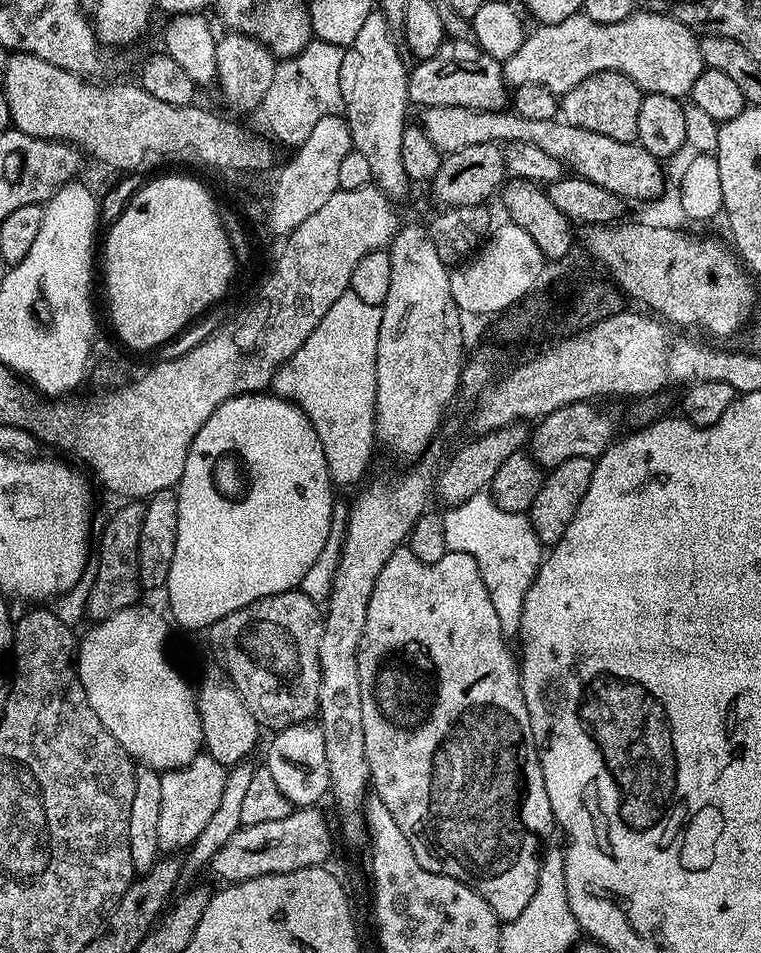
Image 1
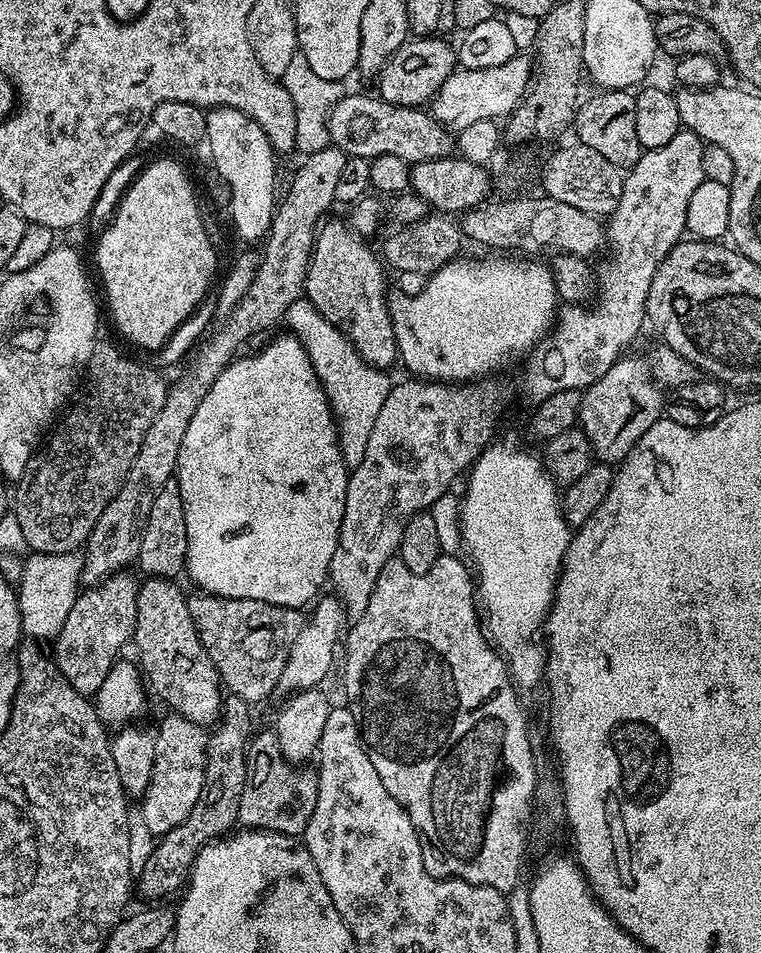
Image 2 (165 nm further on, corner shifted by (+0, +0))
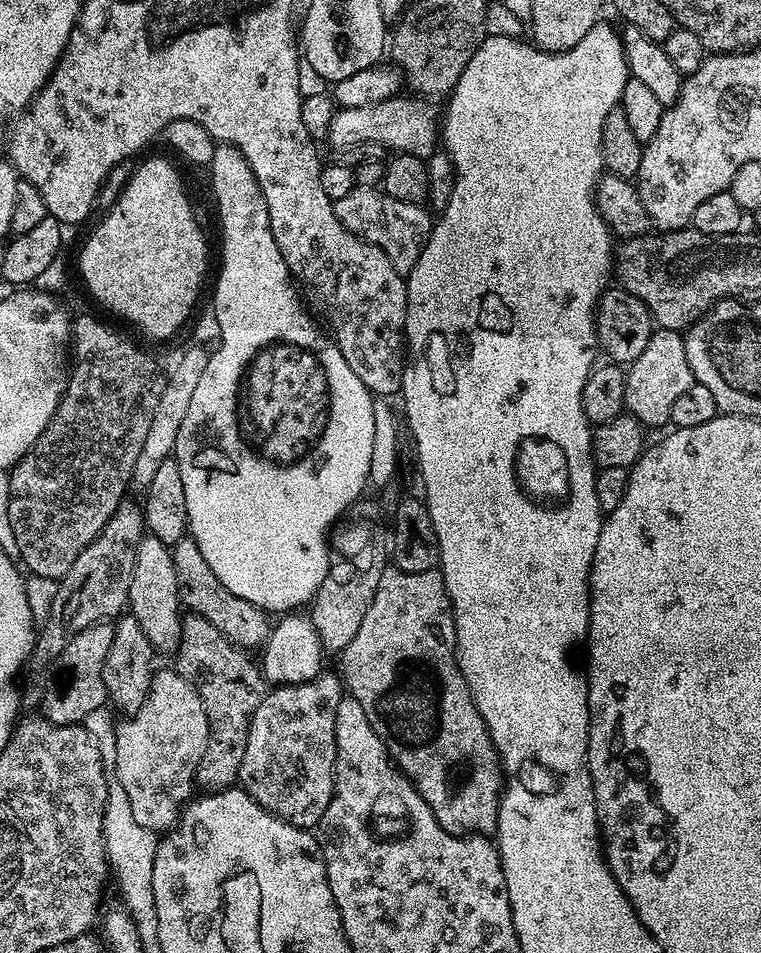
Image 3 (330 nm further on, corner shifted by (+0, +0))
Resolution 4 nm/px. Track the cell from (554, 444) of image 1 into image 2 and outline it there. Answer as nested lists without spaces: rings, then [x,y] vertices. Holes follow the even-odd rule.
[[[625,354],[610,366],[610,370],[606,370],[606,374],[602,374],[602,378],[598,378],[598,382],[583,389],[578,427],[586,434],[593,457],[609,466],[616,466],[626,458],[626,454],[630,454],[638,438],[642,438],[654,422],[662,419],[665,408],[665,393],[652,375],[649,361]]]

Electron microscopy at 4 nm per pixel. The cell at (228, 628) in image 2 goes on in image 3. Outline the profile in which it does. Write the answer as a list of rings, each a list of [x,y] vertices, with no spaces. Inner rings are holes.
[[[186,534],[177,544],[171,545],[171,549],[181,605],[189,613],[206,618],[206,622],[216,626],[230,643],[245,650],[259,649],[270,631],[269,613],[246,602],[246,598],[238,598],[238,594],[230,594],[230,590],[218,582],[210,566],[206,566],[206,558],[202,558],[202,550],[198,550],[198,542],[191,535]]]

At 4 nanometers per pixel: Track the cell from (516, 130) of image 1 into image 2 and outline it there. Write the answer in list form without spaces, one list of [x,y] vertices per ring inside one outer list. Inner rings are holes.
[[[345,94],[330,110],[328,129],[332,144],[342,149],[348,157],[361,156],[371,160],[374,156],[394,154],[411,166],[423,160],[437,160],[443,156],[450,156],[454,152],[453,133],[439,124],[427,111],[421,107],[397,108],[376,94]]]

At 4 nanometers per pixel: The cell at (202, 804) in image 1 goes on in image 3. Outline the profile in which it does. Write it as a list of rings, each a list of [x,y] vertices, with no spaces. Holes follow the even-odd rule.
[[[168,668],[161,672],[159,669],[153,675],[148,697],[140,709],[115,725],[114,774],[130,797],[135,820],[157,834],[176,827],[182,809],[193,795],[196,767],[202,762],[208,741],[208,719],[196,687],[179,672]]]

